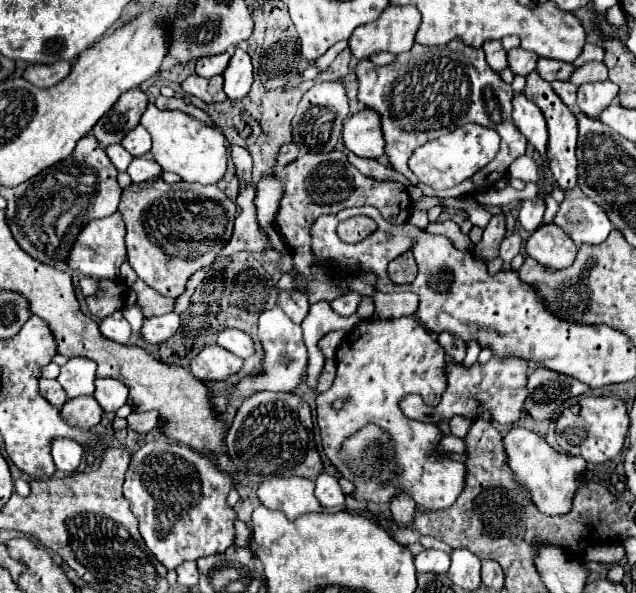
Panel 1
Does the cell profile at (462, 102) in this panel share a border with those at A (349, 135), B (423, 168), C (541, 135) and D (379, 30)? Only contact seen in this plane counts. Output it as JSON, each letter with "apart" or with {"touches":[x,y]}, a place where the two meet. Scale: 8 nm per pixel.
{"A":{"touches":[380,124]},"B":{"touches":[443,134]},"C":{"touches":[514,121]},"D":{"touches":[407,50]}}

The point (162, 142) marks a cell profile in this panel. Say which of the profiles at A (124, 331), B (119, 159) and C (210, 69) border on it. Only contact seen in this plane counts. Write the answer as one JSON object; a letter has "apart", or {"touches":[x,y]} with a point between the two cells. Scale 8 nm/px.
{"A":"apart","B":"apart","C":"apart"}

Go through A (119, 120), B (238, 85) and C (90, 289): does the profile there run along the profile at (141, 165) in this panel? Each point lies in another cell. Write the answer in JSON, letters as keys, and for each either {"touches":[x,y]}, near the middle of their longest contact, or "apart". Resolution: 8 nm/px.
{"A":"apart","B":"apart","C":"apart"}

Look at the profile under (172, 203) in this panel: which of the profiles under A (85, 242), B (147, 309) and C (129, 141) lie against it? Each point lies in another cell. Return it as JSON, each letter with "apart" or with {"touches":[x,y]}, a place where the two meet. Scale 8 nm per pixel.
{"A":{"touches":[125,234]},"B":{"touches":[154,289]},"C":"apart"}

